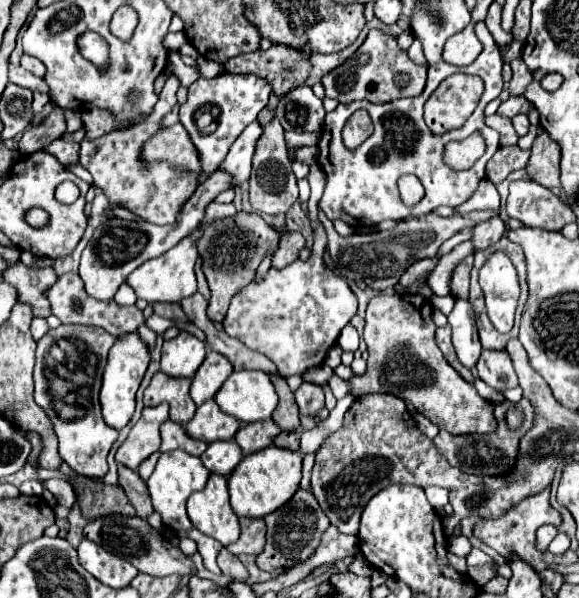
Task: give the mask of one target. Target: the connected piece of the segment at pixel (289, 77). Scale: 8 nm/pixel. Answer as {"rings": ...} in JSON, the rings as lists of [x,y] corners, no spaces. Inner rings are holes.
{"rings":[[[271,45],[267,51],[253,51],[231,57],[223,63],[225,71],[249,71],[257,77],[263,77],[271,83],[275,95],[283,95],[293,87],[305,83],[311,71],[309,55],[303,51],[291,49],[287,45]]]}

